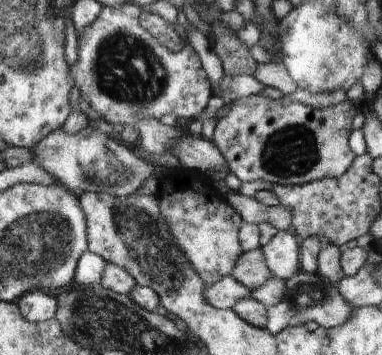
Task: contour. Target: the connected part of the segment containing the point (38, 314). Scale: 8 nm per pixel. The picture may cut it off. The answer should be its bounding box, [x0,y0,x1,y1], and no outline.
[16,289,57,323]

